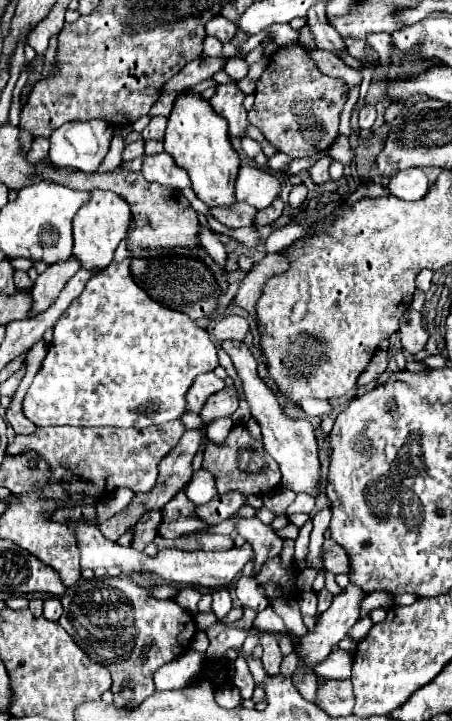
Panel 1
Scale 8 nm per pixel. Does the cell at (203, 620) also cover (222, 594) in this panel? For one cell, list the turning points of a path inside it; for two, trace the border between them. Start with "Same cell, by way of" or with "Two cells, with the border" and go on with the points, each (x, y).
Two cells, with the border (212, 609), (213, 613), (215, 613), (215, 615), (217, 616), (217, 619), (219, 619), (219, 622)

